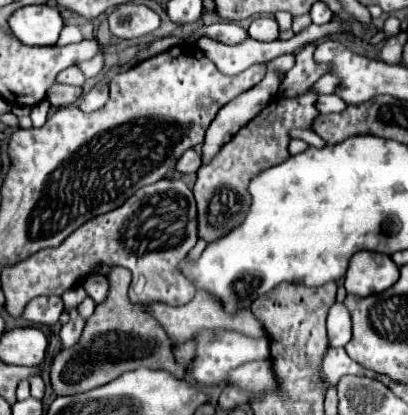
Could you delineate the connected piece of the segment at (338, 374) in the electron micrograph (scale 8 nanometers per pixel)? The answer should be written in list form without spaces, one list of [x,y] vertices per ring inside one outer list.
[[[327,349],[323,357],[323,373],[327,379],[341,379],[343,375],[361,375],[367,373],[361,365],[357,365],[343,349]]]

